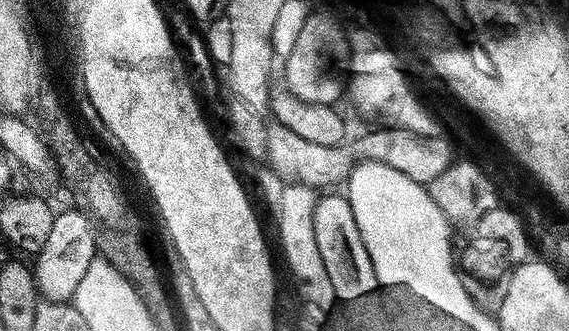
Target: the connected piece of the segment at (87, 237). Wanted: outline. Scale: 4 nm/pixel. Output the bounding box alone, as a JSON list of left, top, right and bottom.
[33,209,97,301]

